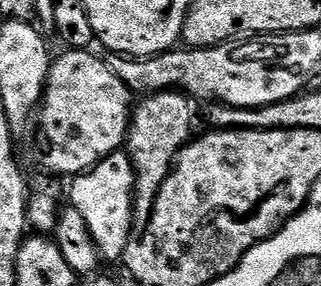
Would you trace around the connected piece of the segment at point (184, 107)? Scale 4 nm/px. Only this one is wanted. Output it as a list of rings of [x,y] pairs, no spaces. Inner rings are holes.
[[[179,90],[148,94],[141,100],[144,101],[141,104],[139,101],[135,105],[132,114],[132,125],[128,128],[126,151],[132,160],[132,167],[136,170],[136,191],[134,193],[132,218],[136,222],[147,222],[152,217],[152,204],[156,201],[156,191],[160,189],[162,182],[168,177],[180,149],[189,143],[188,131],[192,128],[192,119],[195,118],[196,112],[192,109],[193,101]]]

